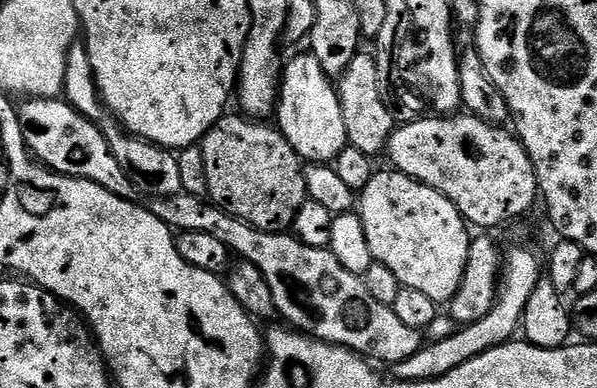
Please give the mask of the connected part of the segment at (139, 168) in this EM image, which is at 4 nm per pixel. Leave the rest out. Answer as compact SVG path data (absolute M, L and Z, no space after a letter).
M75 44L68 52L62 94L65 101L69 102L75 110L79 110L89 122L97 122L101 125L102 135L108 140L108 148L112 148L112 156L116 156L116 164L120 164L124 176L128 176L128 180L138 190L139 195L151 199L167 198L183 193L177 153L173 150L165 150L163 146L157 146L143 138L135 138L134 135L126 133L113 117L108 116L106 105L98 96L98 85L92 72L92 60L85 45Z

